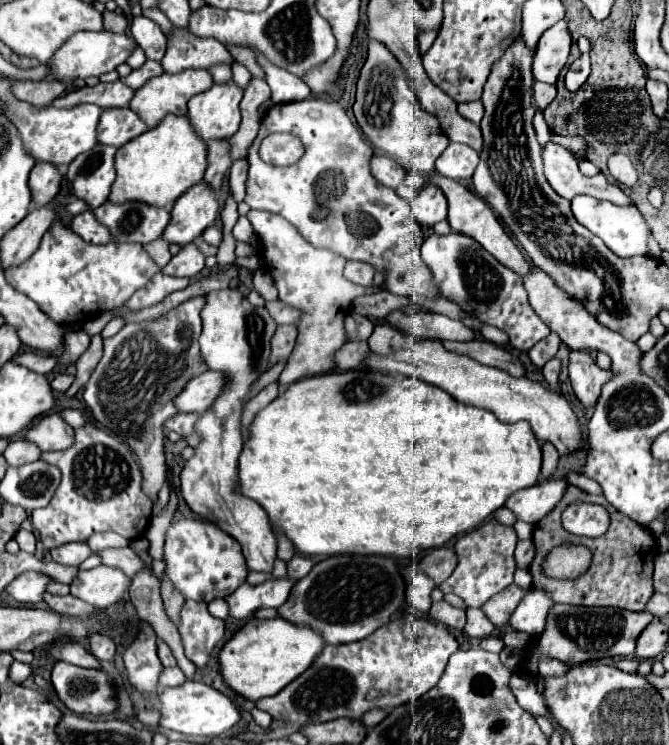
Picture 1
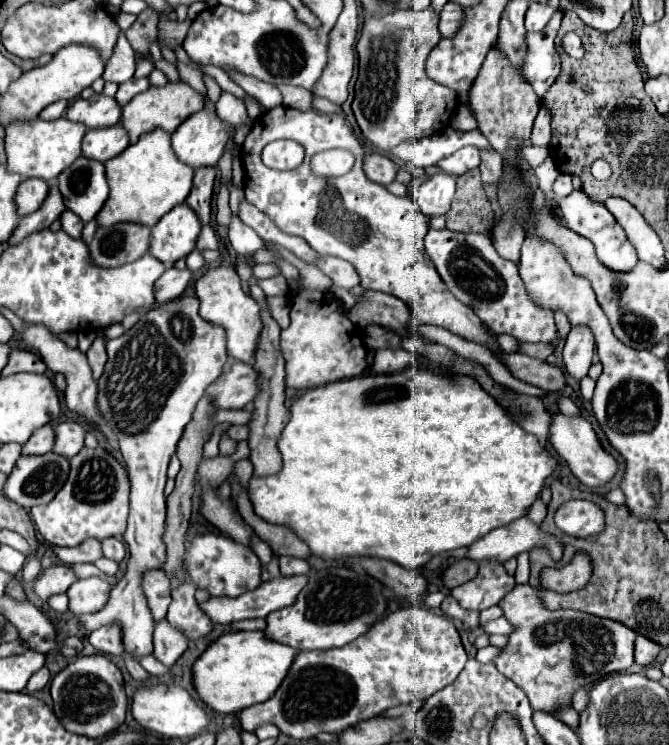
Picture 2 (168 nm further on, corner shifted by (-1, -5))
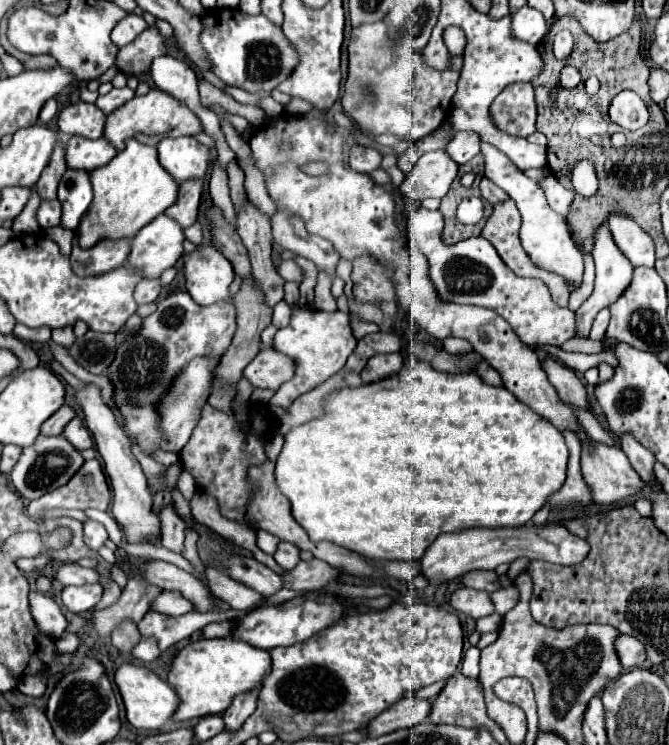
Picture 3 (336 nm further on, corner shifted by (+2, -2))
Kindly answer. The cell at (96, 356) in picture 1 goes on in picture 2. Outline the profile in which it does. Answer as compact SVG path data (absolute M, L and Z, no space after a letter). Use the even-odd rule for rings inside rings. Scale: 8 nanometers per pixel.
M98 335L98 337L94 339L94 343L92 343L92 347L86 351L88 365L92 367L96 379L100 379L100 375L104 373L104 365L106 365L106 359L108 359L104 345L106 345L106 339L104 339L102 335Z

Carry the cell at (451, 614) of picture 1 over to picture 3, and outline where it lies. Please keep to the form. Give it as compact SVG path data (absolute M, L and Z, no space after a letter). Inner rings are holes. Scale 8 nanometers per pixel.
M457 588L451 598L449 598L449 606L455 612L467 614L471 618L483 618L489 616L491 612L495 612L489 594L481 592L481 590L473 590L473 588Z

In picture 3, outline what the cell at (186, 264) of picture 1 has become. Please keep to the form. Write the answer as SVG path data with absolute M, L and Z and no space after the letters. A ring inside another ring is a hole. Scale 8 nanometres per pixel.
M145 278L145 280L141 280L141 282L137 284L137 290L135 290L137 304L157 302L161 290L163 290L163 286L161 286L161 280L159 280L159 278Z

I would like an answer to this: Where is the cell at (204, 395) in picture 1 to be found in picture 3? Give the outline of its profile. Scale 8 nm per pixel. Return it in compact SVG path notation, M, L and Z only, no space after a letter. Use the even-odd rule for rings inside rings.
M273 348L261 350L245 368L245 378L251 382L253 388L279 390L279 386L285 384L291 376L293 376L293 362L277 354L277 350Z

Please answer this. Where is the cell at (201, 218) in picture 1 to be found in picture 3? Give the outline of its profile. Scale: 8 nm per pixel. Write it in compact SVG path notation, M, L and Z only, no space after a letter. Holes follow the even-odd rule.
M161 214L133 238L129 264L141 268L145 278L161 276L163 270L175 266L181 254L185 254L183 242L183 228L173 218Z

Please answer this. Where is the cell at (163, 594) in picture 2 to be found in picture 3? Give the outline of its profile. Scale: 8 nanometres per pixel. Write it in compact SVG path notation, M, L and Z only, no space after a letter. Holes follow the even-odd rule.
M163 590L159 596L153 598L151 610L163 612L169 616L177 616L177 614L191 612L193 606L189 606L189 600L185 600L177 590Z

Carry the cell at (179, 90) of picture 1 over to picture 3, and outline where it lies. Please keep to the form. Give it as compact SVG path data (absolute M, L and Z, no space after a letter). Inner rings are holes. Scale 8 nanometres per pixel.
M151 88L145 96L135 96L133 100L129 100L123 106L119 106L117 110L113 110L107 116L103 136L109 138L109 142L113 142L113 146L117 146L117 150L121 150L125 146L127 138L137 138L139 142L155 146L165 136L185 136L204 132L199 118L187 108L187 104L183 100L175 98L173 94L169 94L165 90Z

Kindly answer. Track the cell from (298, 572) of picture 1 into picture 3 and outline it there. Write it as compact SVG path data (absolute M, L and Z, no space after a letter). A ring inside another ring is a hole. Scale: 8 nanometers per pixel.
M279 542L277 552L273 554L273 558L283 570L293 570L299 562L299 548L289 544L289 542Z

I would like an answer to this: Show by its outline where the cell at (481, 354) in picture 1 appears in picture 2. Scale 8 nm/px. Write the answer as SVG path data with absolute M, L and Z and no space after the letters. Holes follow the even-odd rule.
M514 353L514 355L506 355L504 361L508 363L506 367L510 369L510 373L526 383L532 383L536 387L542 387L544 391L550 393L562 393L566 387L566 375L564 369L560 369L558 365L552 365L548 361L542 359L534 359L522 353Z

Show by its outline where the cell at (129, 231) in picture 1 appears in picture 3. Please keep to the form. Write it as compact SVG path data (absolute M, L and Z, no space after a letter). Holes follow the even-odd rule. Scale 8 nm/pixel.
M75 234L71 262L75 274L105 274L105 270L115 270L117 266L125 264L131 252L131 240L99 240L91 248L79 246L79 236Z

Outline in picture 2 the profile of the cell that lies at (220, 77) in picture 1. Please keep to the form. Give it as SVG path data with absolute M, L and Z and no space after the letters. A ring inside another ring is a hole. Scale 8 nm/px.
M226 91L216 103L216 113L220 113L220 117L224 117L224 121L228 121L230 125L250 125L252 123L252 119L248 117L246 105L238 97Z

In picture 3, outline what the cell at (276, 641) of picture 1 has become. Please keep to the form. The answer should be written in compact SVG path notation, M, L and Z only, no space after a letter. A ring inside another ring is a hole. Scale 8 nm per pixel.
M227 638L197 640L187 644L173 660L167 682L181 694L181 710L177 710L177 722L203 718L211 714L223 714L235 696L251 692L261 686L263 678L271 670L271 652L255 648L247 642Z

